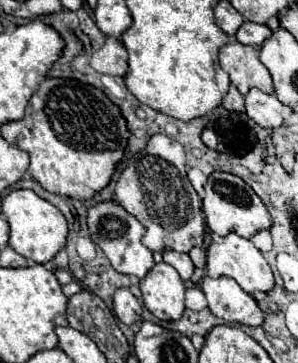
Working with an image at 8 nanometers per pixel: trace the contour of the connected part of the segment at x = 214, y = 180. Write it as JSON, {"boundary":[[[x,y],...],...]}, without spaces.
{"boundary":[[[213,171],[205,183],[205,197],[203,197],[203,211],[207,215],[207,225],[217,235],[237,233],[241,237],[251,237],[261,229],[271,227],[271,215],[263,201],[257,197],[257,193],[237,175],[225,173],[225,171]]]}

